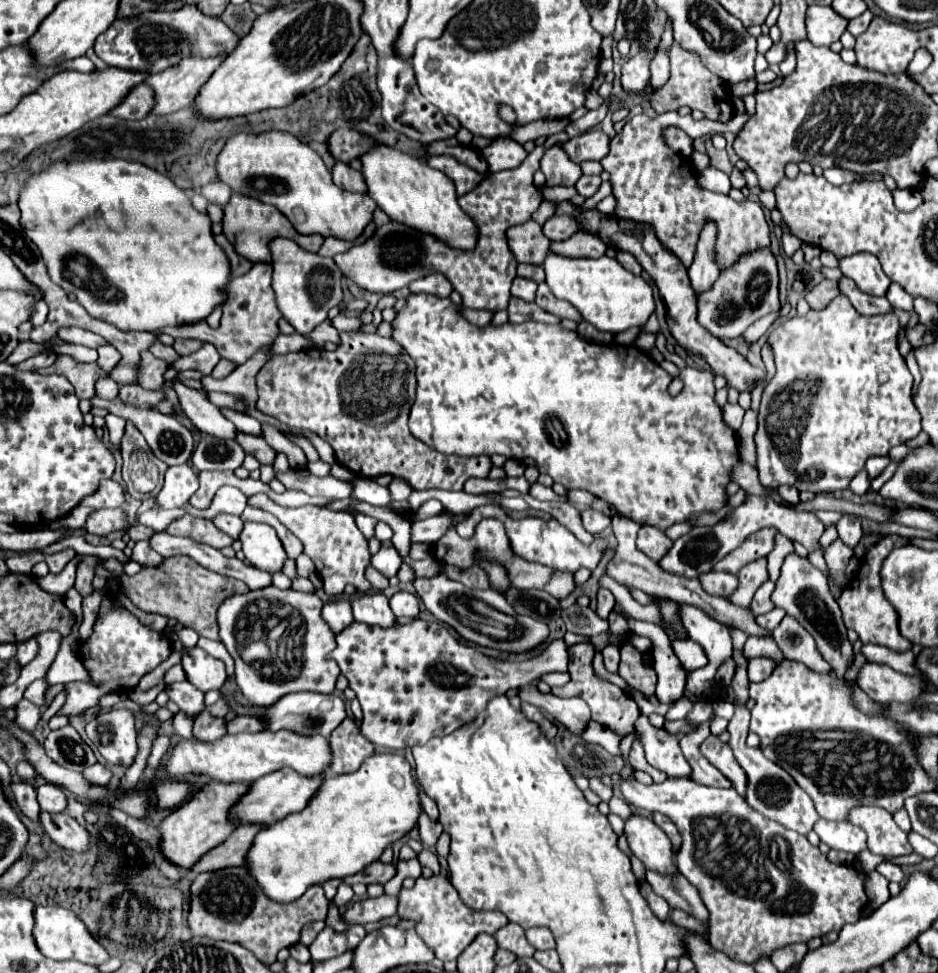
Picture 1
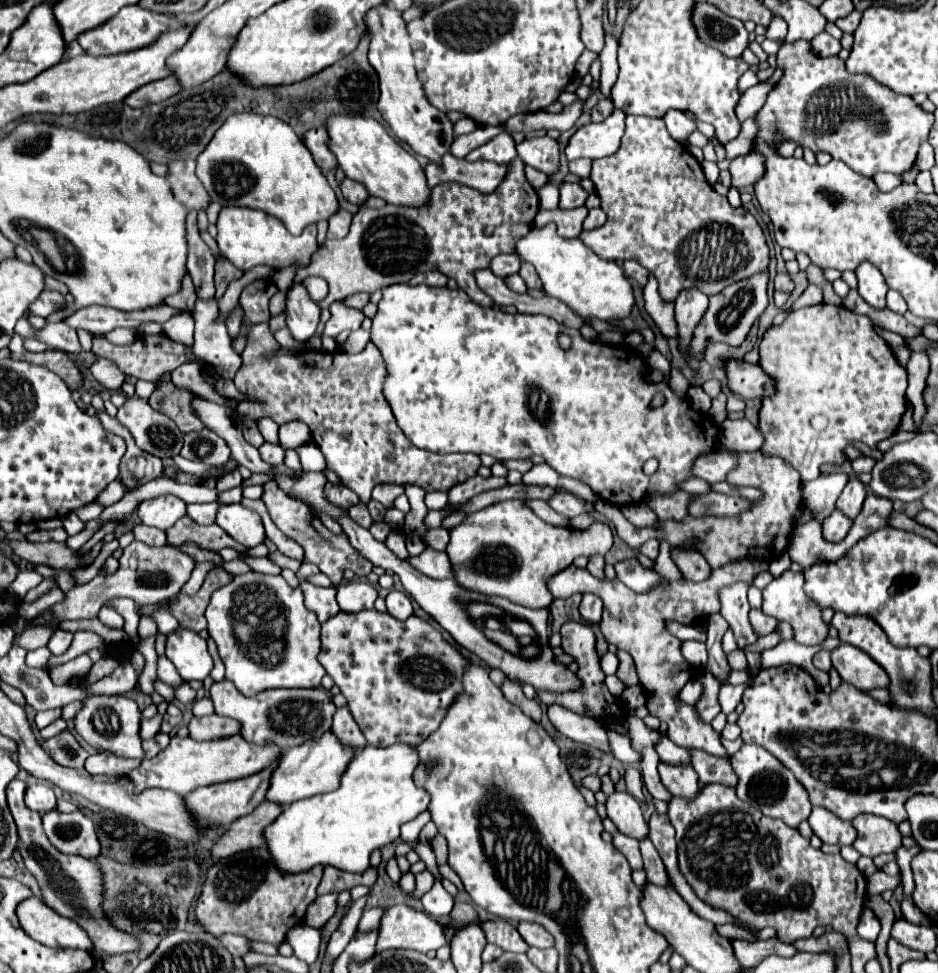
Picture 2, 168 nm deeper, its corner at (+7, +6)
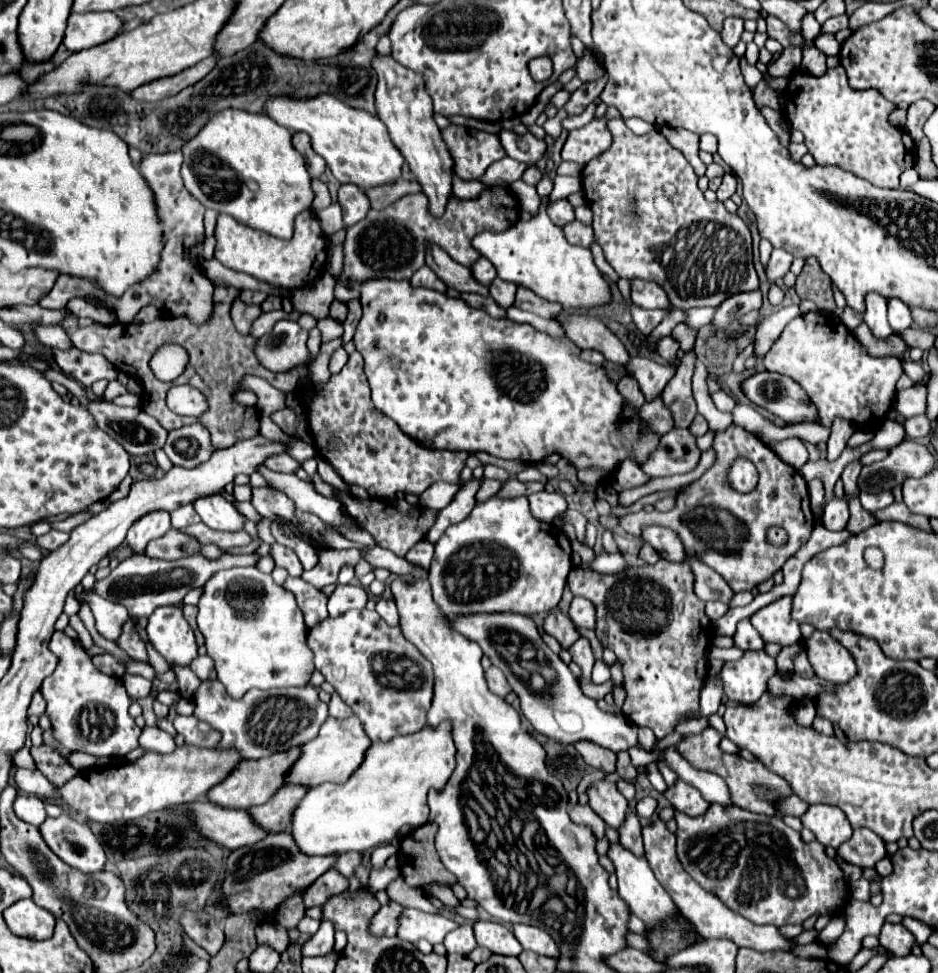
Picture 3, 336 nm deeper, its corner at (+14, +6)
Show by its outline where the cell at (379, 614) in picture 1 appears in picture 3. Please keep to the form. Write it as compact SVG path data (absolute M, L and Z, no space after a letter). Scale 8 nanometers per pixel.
M356 584L336 586L336 590L330 594L328 600L328 612L332 618L336 618L350 608L364 608L366 602L368 602L368 592L362 586Z

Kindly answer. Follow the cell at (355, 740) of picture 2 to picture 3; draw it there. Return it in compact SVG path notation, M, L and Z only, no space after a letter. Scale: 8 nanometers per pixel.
M334 692L330 702L328 702L328 708L330 708L330 716L338 716L338 718L346 718L346 716L352 716L352 710L350 706L344 704L344 700Z

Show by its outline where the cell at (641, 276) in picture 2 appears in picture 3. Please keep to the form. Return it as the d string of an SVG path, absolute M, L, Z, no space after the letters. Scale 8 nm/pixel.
M632 280L632 302L642 308L658 308L658 310L672 308L666 292L658 284L646 280Z

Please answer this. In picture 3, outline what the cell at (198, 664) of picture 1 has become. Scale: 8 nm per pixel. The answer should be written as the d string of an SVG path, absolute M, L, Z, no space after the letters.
M178 606L156 608L148 618L146 632L152 646L170 664L188 666L198 654L194 632L182 614L182 608Z

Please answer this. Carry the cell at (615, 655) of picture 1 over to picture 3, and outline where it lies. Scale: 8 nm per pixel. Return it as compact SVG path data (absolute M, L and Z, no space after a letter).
M596 660L594 670L592 670L592 682L594 684L604 684L610 680L610 670L606 668L606 664L602 660Z

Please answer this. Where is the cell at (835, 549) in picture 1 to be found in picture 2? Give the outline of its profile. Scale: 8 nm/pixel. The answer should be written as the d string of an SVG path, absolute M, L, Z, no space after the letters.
M835 510L835 512L823 522L823 538L825 538L827 542L835 542L835 544L837 544L837 542L841 542L841 540L847 536L851 524L853 524L853 522L849 522L849 518L841 516L841 512Z

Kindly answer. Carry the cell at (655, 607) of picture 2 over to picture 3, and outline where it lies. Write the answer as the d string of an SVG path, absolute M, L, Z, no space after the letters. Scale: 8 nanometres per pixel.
M660 560L654 566L630 566L618 574L598 574L584 568L572 568L568 586L574 596L588 598L596 606L596 636L604 648L610 648L622 664L626 702L622 714L636 726L648 726L658 740L668 736L686 712L698 710L700 690L706 682L706 648L712 644L712 622L706 618L704 602L694 596L694 574L686 562Z

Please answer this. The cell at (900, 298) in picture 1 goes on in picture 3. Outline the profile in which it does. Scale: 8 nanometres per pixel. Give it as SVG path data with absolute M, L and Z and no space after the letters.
M888 300L888 322L890 322L890 328L892 328L892 334L898 336L900 332L904 332L906 328L912 326L912 316L910 316L910 310L904 302L900 300Z

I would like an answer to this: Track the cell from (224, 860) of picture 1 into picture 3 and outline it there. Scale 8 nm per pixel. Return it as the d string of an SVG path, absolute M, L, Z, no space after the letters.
M286 784L266 804L254 806L248 812L268 832L288 832L292 826L292 812L298 806L298 802L304 798L306 792L308 792L306 786Z

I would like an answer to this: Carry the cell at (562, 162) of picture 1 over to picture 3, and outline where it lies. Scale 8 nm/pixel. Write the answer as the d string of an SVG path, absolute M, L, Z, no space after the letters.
M502 130L498 134L504 150L508 152L510 158L526 164L536 164L544 154L546 154L546 144L544 140L534 138L530 132L518 136L512 130Z

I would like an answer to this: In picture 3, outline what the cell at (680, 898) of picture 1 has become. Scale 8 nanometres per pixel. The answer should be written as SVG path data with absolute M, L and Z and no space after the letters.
M628 812L624 824L618 828L620 834L620 844L624 848L628 848L630 852L634 852L636 856L644 856L642 854L642 824L640 818L636 816L636 812Z

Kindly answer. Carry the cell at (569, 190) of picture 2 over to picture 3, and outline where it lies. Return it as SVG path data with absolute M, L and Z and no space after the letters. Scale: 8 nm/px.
M564 198L564 200L560 200L560 202L556 202L556 204L552 204L552 206L548 208L548 216L550 216L550 220L552 220L556 226L566 226L568 222L574 220L574 208L572 208L570 202Z

